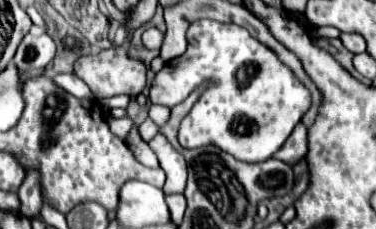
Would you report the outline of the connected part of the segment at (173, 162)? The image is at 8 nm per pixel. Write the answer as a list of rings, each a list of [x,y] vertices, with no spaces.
[[[159,133],[149,147],[155,151],[155,155],[159,157],[161,169],[167,175],[165,193],[183,193],[187,187],[187,161],[183,159],[183,155],[167,141],[167,137],[163,133]]]

